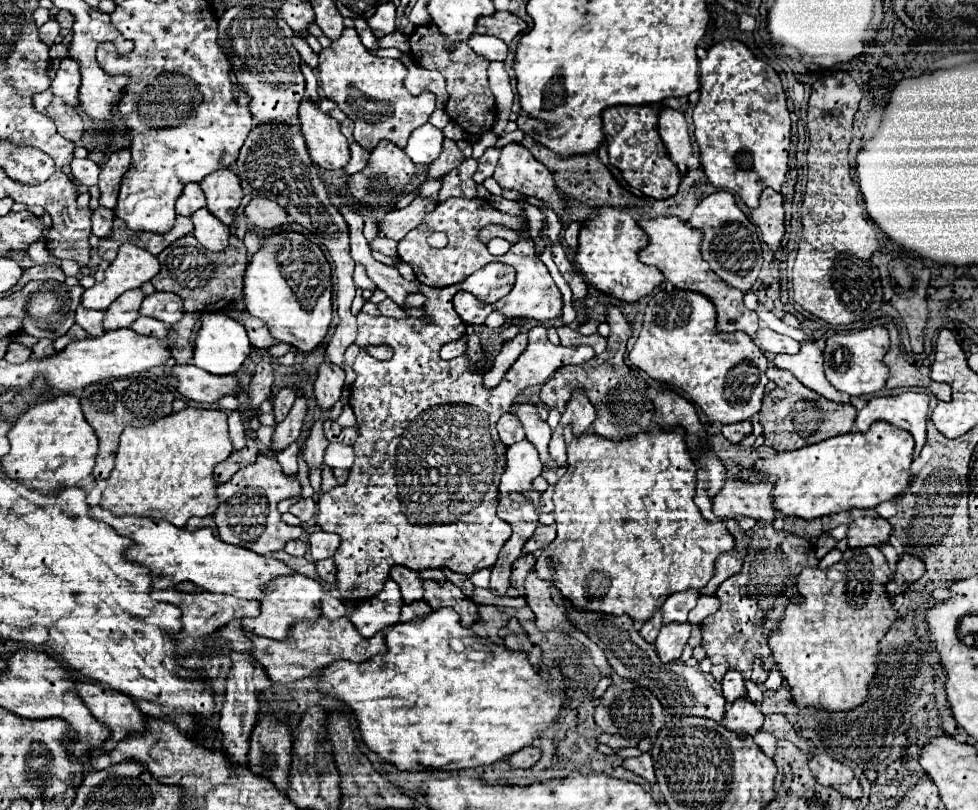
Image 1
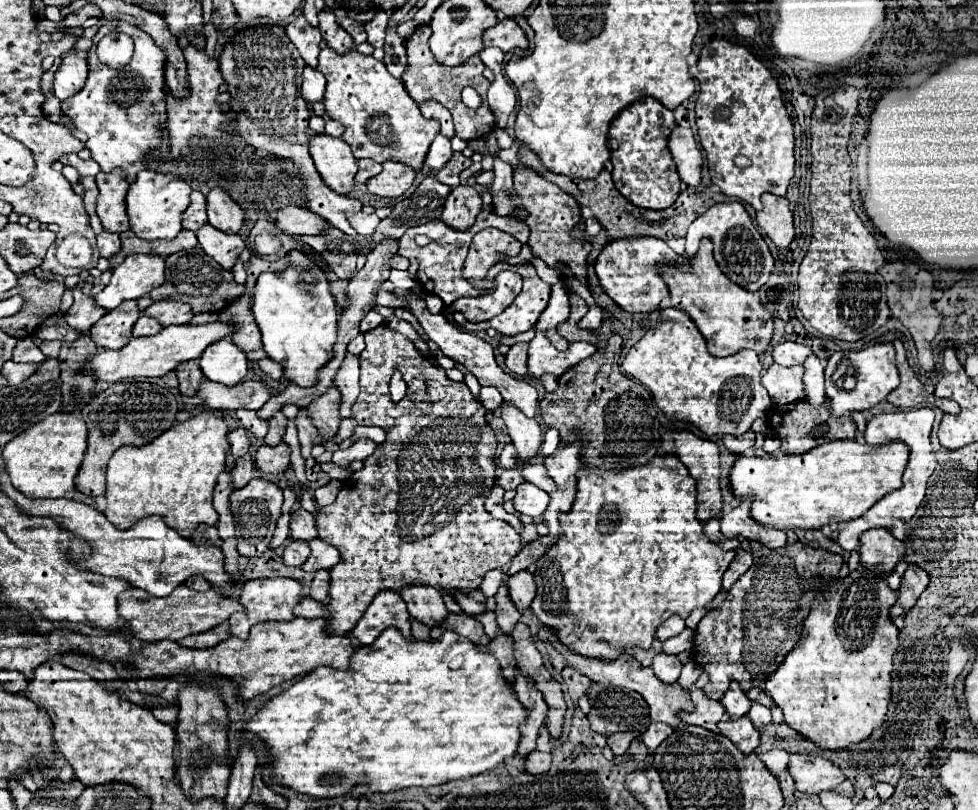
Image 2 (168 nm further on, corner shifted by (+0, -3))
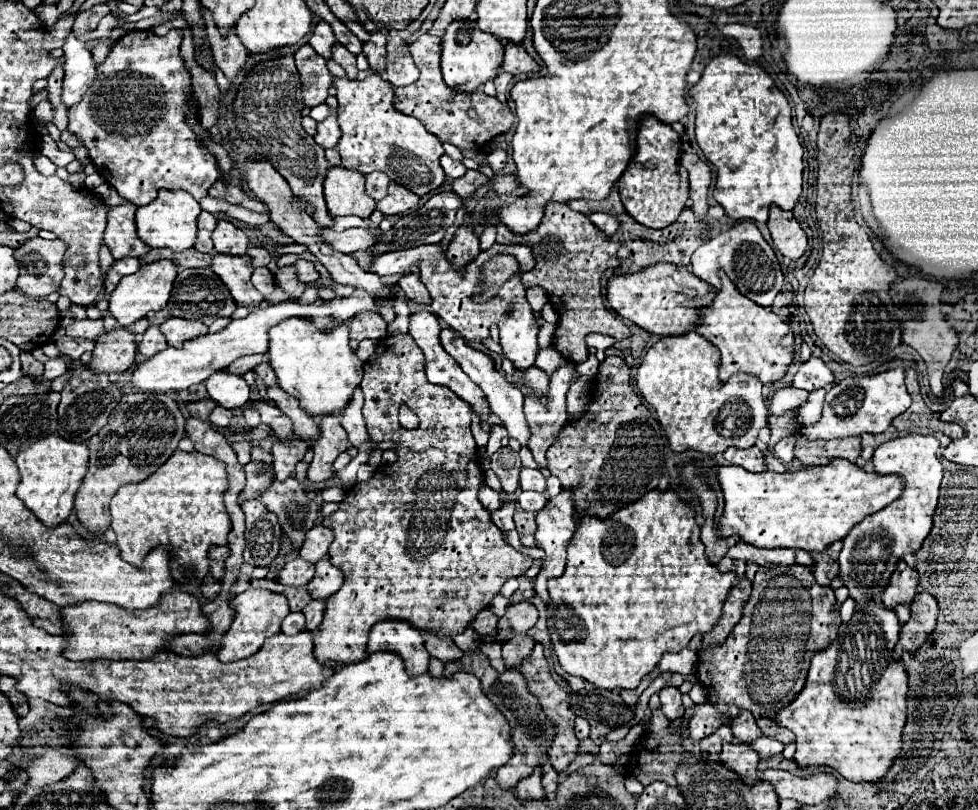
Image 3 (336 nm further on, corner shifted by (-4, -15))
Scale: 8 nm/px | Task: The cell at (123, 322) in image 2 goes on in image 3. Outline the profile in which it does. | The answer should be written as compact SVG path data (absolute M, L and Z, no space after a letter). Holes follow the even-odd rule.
M113 329L97 339L89 369L93 373L121 373L135 363L135 355L135 333L129 329Z

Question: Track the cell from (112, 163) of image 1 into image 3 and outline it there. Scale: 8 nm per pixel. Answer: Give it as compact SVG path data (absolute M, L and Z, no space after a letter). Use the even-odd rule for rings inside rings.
M125 203L119 207L111 207L109 221L105 229L105 245L109 247L115 261L123 257L143 257L151 251L149 245L145 245L135 231L135 205Z

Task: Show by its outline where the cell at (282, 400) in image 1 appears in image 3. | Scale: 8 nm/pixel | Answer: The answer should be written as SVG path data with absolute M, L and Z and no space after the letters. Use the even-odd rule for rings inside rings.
M291 441L291 443L273 443L273 467L275 467L275 477L279 481L285 481L289 477L295 477L295 465L303 459L307 453L307 445L303 441Z

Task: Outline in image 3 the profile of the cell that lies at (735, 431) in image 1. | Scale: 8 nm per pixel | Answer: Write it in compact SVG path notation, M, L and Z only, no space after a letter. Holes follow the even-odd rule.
M729 447L723 457L727 459L729 465L739 465L747 471L755 471L761 473L767 469L765 465L765 455L757 449L757 447L749 447L749 449L737 449L737 447Z

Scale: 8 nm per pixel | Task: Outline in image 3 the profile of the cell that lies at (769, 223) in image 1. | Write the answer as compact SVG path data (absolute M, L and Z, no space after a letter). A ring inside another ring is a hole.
M777 205L769 211L767 227L773 237L773 245L789 259L799 259L807 249L807 235L795 221L791 211L783 211Z

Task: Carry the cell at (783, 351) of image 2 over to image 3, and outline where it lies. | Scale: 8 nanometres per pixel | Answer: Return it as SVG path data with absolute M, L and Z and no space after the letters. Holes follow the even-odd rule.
M811 357L809 361L805 361L799 369L799 373L795 375L793 387L797 389L805 389L805 391L815 391L815 389L823 389L827 385L831 385L835 381L831 369L823 363L823 359L819 357Z

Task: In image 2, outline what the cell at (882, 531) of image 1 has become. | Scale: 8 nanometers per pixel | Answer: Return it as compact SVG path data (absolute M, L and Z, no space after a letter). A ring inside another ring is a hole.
M877 527L861 535L861 547L859 547L861 563L867 569L875 571L877 575L893 571L903 553L905 553L903 541L895 539L887 529Z

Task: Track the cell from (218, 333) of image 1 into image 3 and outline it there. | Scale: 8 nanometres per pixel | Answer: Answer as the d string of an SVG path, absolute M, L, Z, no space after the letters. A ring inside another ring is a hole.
M217 371L205 381L205 385L209 397L223 409L233 411L249 401L249 385L239 375Z

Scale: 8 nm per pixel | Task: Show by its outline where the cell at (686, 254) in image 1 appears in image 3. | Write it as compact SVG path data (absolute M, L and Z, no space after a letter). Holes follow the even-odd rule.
M721 271L723 289L717 293L713 305L701 311L703 323L697 325L697 333L713 343L721 351L719 379L725 383L735 373L749 373L761 379L761 383L775 383L785 377L795 357L793 329L773 311L759 307L733 287L731 279Z

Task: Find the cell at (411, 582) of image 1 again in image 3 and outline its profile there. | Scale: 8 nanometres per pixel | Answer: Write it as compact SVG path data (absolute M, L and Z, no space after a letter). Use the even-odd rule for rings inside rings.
M429 631L423 633L423 639L425 639L425 647L427 647L429 655L443 661L443 663L459 661L463 657L463 651L453 643L453 639L439 637L439 635L429 633Z

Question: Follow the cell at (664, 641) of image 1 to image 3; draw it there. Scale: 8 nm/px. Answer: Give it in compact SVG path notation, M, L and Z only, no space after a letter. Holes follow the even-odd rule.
M665 687L659 691L661 697L661 711L669 721L681 719L685 715L685 707L681 703L681 693L677 687Z

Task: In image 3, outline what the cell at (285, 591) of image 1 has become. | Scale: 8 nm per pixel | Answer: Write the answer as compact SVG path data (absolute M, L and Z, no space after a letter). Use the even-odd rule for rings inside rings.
M247 589L245 593L231 599L231 607L235 609L235 619L231 627L227 629L227 633L223 635L219 651L215 653L217 659L223 663L239 661L257 653L267 637L281 631L281 621L289 615L289 605L287 605L285 595L271 593L265 589Z

